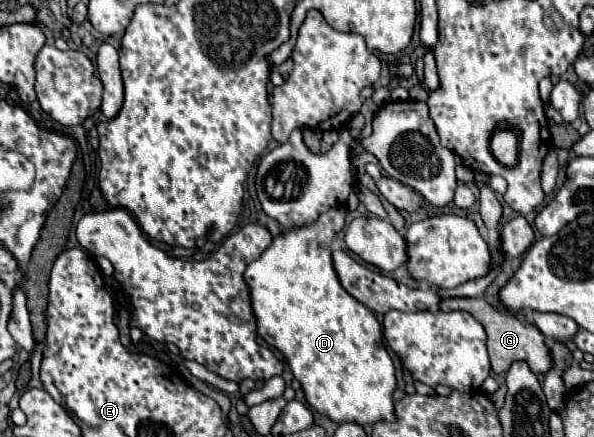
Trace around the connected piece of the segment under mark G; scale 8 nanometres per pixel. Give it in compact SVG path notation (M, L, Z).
M457 297L457 299L443 299L441 301L441 311L457 311L457 309L463 309L463 311L469 311L487 331L487 349L489 349L489 357L491 357L491 369L493 373L505 373L511 363L515 361L529 361L529 369L537 375L545 375L551 367L553 367L553 359L551 359L551 351L547 349L545 345L545 337L543 333L531 325L531 323L525 323L513 315L505 315L497 309L493 309L485 297L475 297L475 299L469 299L469 297Z

